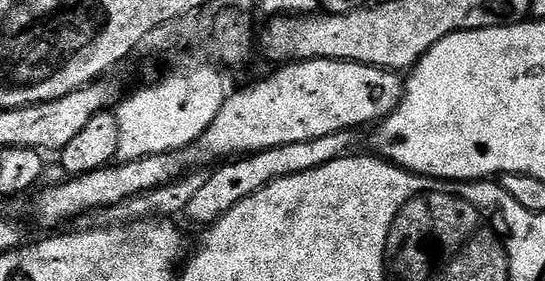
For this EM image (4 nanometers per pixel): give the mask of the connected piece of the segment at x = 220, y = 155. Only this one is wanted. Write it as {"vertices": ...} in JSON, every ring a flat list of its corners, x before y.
{"vertices":[[301,60,285,63,274,76,268,76,261,84,252,84,249,88,240,88,236,93,225,95,222,110,218,118,193,144,180,148,176,152,154,154,138,158,134,162,116,162,106,168,99,168,90,174,82,174,65,179,63,182,45,187,45,192,36,200,36,216,48,230,56,230,59,224,72,220,75,216,87,217,100,209,118,206,136,195,144,195,158,187,173,183,185,173,203,169,206,164,219,165,233,158,248,157,253,153,268,151,274,147,290,146,291,143,310,142,312,139,326,138,339,132,351,133,363,124,375,125,384,120,399,105,404,96,404,80,397,73,386,68,375,68,349,60]]}

